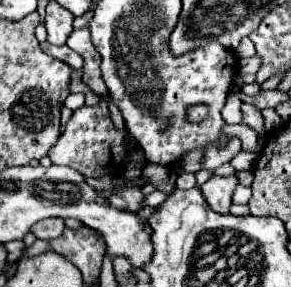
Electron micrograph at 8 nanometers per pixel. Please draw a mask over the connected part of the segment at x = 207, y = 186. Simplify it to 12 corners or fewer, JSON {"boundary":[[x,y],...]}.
{"boundary":[[213,176],[201,192],[215,212],[229,214],[231,194],[239,180]]}

